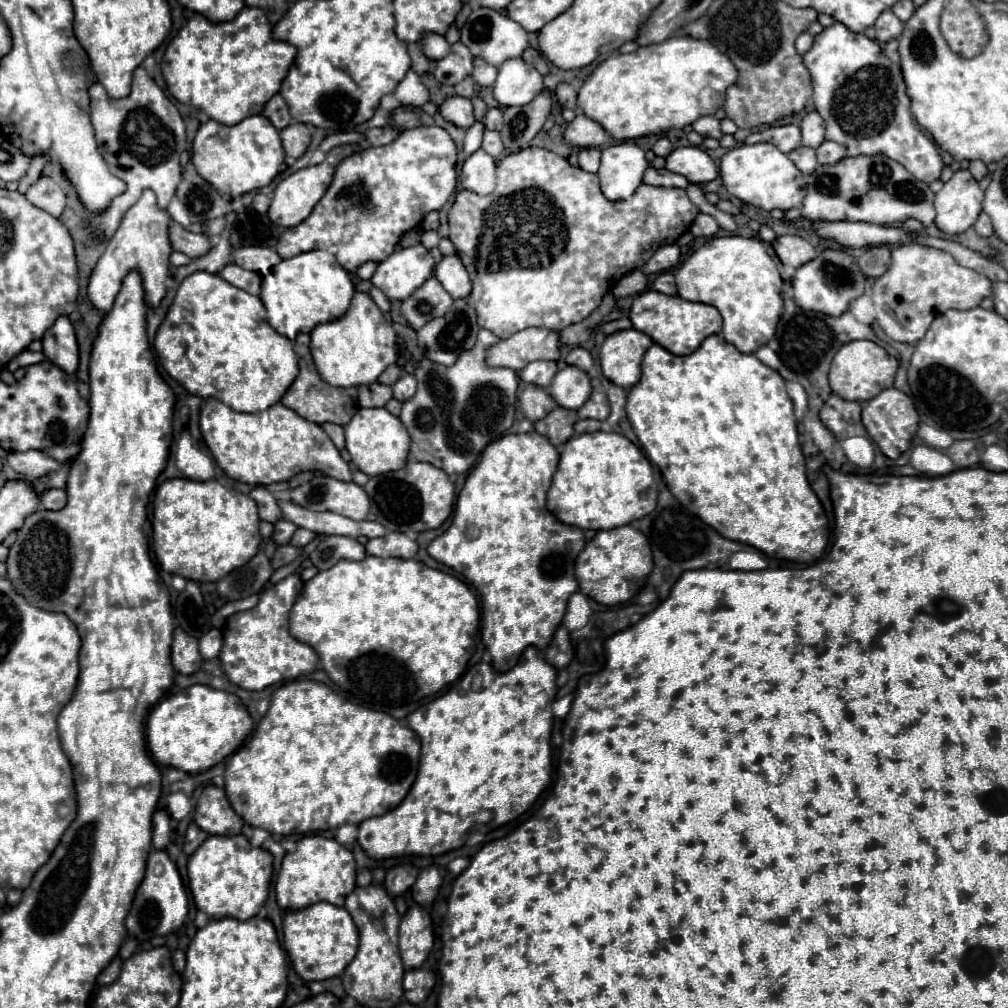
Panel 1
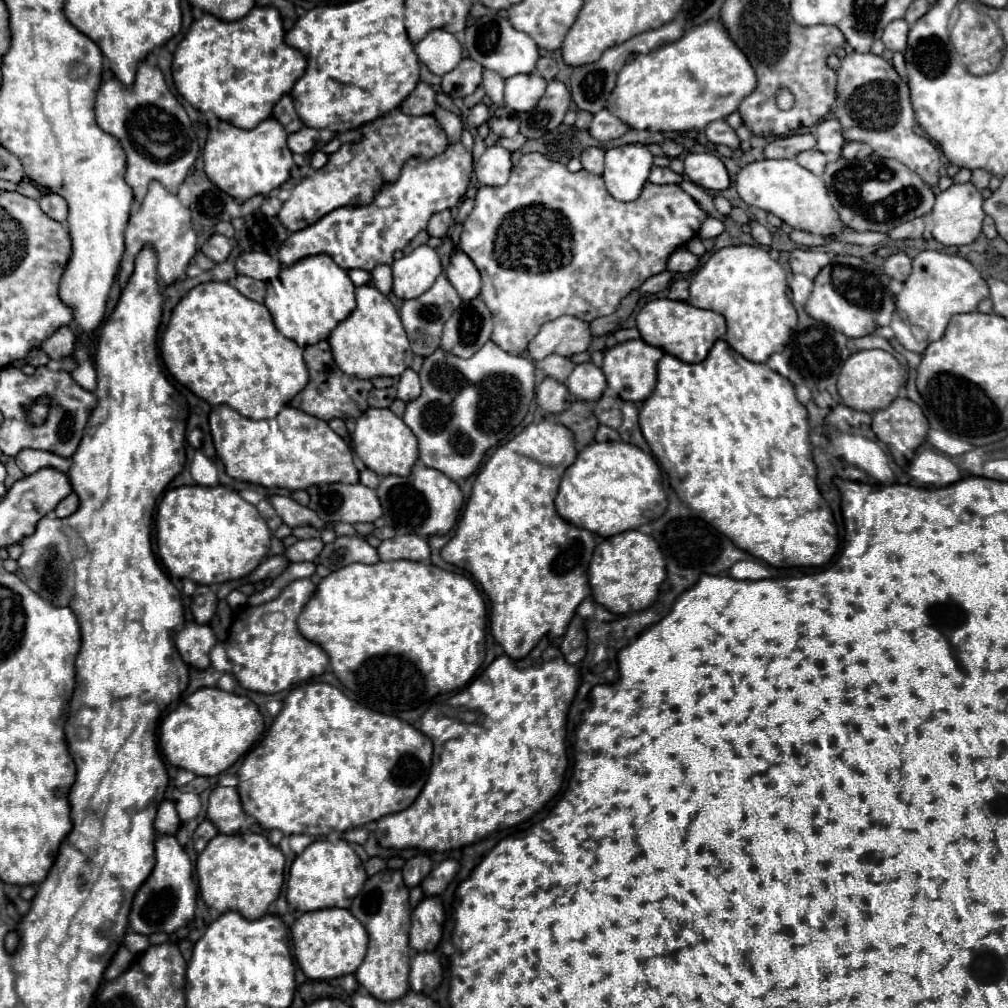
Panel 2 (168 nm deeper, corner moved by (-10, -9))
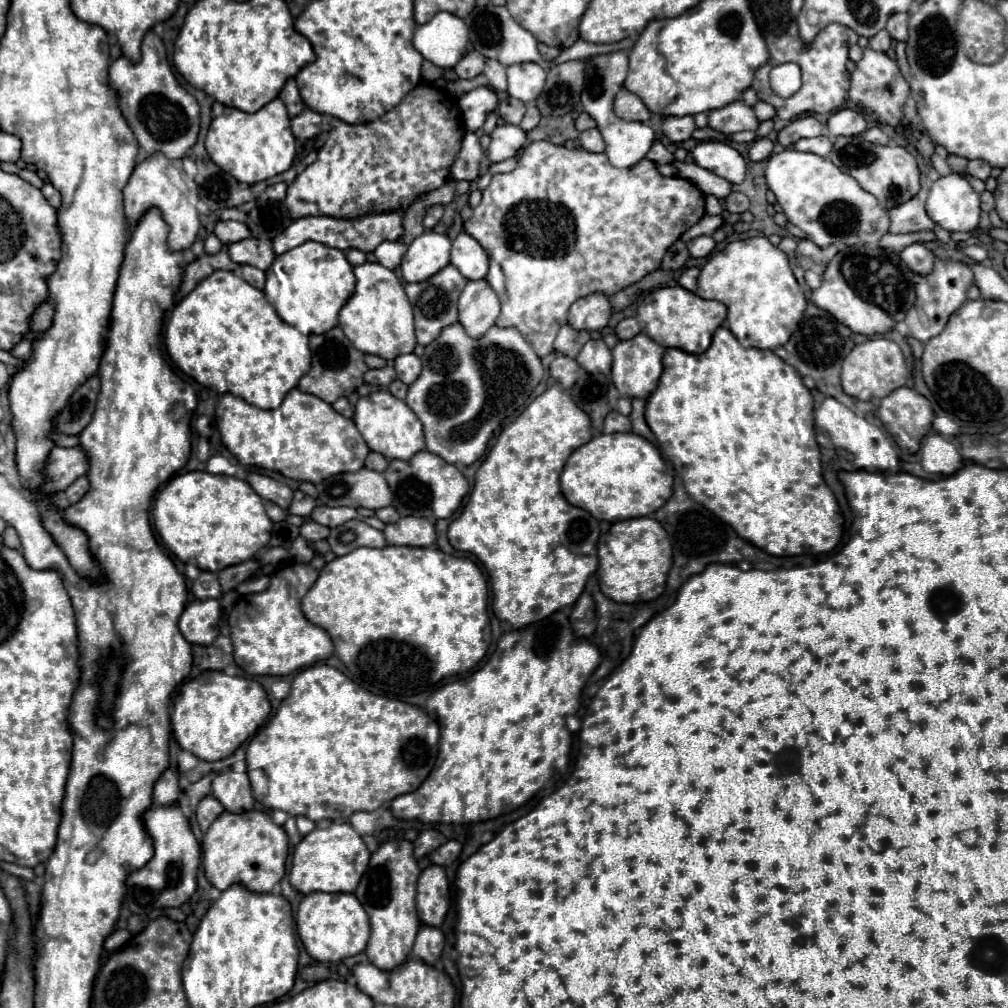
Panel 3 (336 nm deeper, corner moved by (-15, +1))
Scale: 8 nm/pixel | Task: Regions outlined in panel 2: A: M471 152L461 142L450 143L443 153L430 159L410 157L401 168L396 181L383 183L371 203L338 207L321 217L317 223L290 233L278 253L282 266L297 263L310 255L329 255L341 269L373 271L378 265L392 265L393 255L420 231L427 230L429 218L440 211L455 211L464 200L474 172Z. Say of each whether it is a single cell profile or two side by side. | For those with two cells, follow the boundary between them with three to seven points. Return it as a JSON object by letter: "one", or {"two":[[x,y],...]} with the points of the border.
{"A":"one"}

